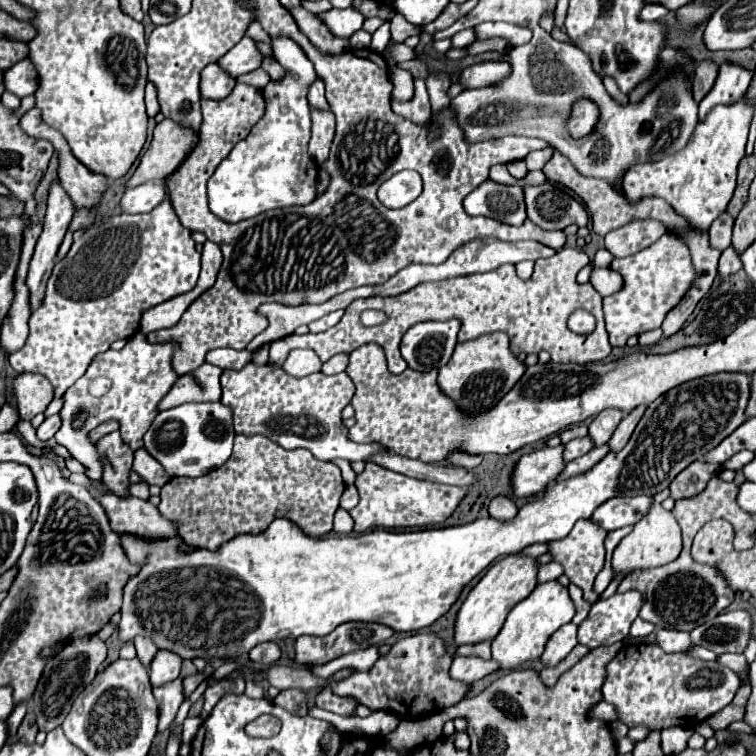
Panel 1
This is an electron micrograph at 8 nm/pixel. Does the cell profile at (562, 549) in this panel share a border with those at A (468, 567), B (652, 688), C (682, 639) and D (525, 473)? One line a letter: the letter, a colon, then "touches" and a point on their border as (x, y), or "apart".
A: touches (570, 529)
B: apart
C: apart
D: apart

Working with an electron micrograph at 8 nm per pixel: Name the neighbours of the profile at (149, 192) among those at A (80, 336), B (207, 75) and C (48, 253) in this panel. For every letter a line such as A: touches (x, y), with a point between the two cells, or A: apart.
A: touches (146, 212)
B: apart
C: apart

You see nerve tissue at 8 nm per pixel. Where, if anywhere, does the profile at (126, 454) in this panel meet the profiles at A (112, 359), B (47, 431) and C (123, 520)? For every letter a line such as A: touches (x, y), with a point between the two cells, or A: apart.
A: touches (99, 461)
B: apart
C: touches (116, 493)

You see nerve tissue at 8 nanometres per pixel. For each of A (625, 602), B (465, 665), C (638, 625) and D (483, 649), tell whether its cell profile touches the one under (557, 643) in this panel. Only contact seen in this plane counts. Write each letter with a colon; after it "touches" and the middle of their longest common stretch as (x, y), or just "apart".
A: touches (576, 635)
B: apart
C: apart
D: apart

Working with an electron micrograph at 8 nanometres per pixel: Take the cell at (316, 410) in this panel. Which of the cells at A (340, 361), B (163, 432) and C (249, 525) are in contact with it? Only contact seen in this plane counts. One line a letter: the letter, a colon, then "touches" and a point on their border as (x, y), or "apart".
A: touches (332, 374)
B: touches (231, 415)
C: touches (284, 447)

